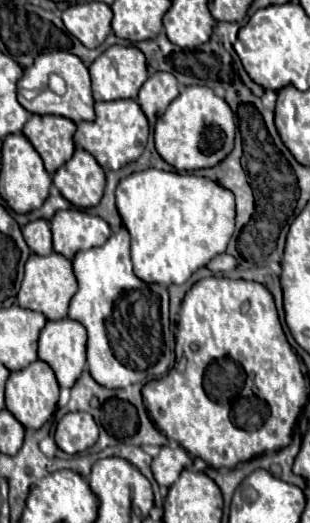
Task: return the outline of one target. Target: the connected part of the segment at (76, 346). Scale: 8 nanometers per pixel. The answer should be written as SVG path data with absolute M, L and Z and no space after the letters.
M69 317L47 321L39 337L39 359L45 361L61 387L71 387L85 369L87 329Z

